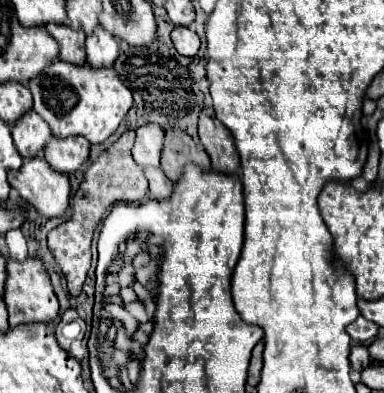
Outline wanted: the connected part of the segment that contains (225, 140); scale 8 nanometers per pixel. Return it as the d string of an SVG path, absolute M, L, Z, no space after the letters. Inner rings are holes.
M204 107L198 121L200 141L210 155L212 169L226 175L238 175L240 157L234 147L230 131L216 119L212 107Z

